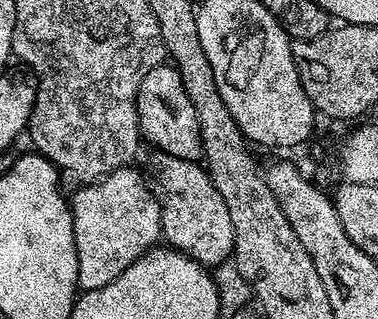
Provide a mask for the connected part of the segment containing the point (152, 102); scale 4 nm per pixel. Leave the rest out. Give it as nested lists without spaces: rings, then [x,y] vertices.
[[[173,65],[157,66],[144,76],[138,93],[138,128],[141,137],[145,141],[147,138],[155,151],[180,156],[189,162],[201,159],[202,141],[196,108],[192,108],[192,100],[188,100],[188,92],[184,92],[184,84]]]

